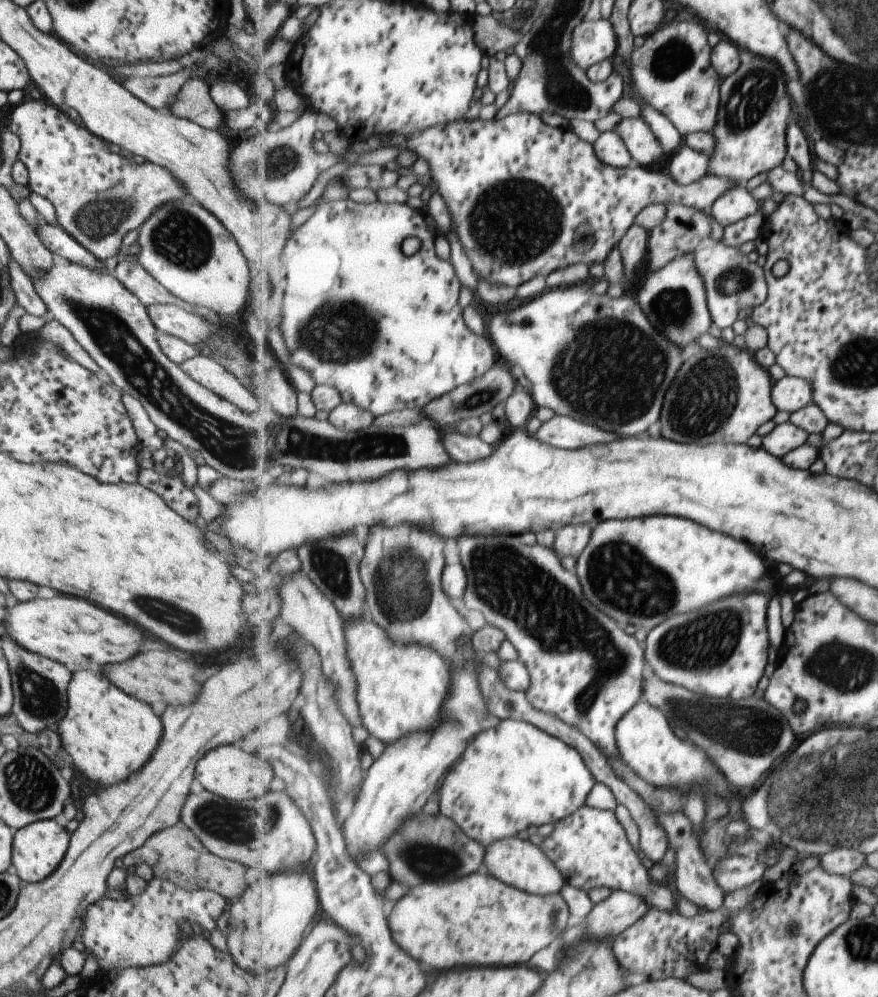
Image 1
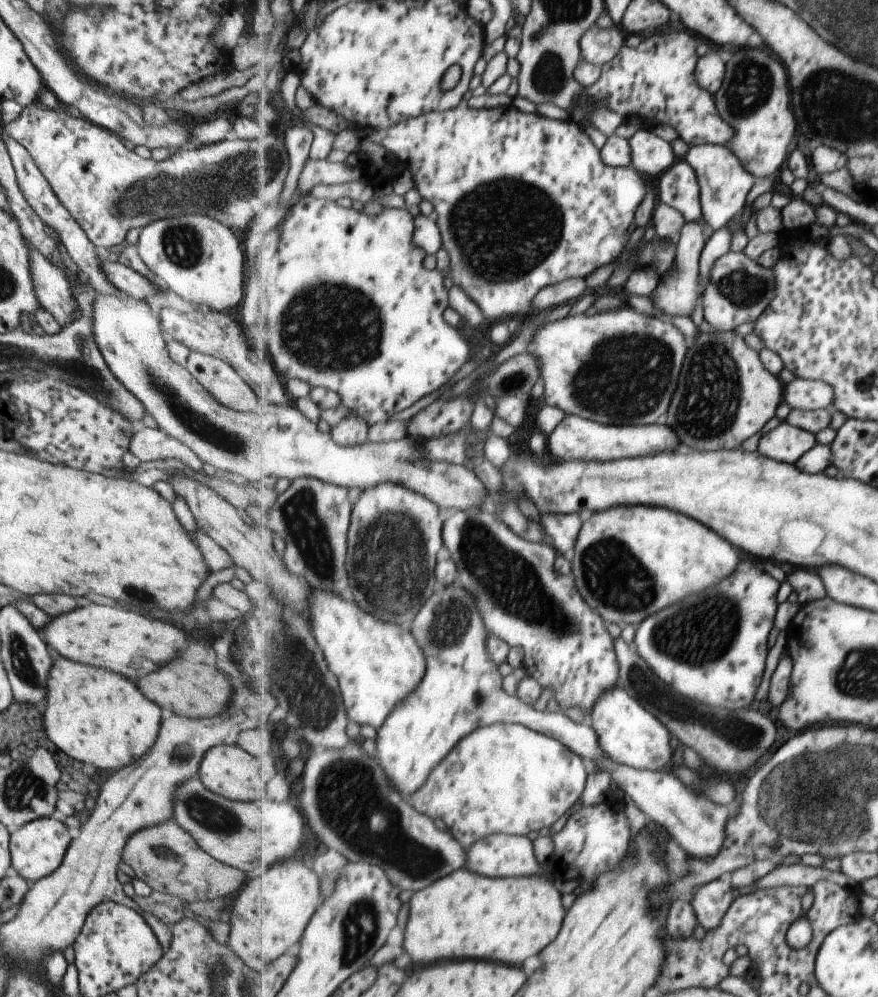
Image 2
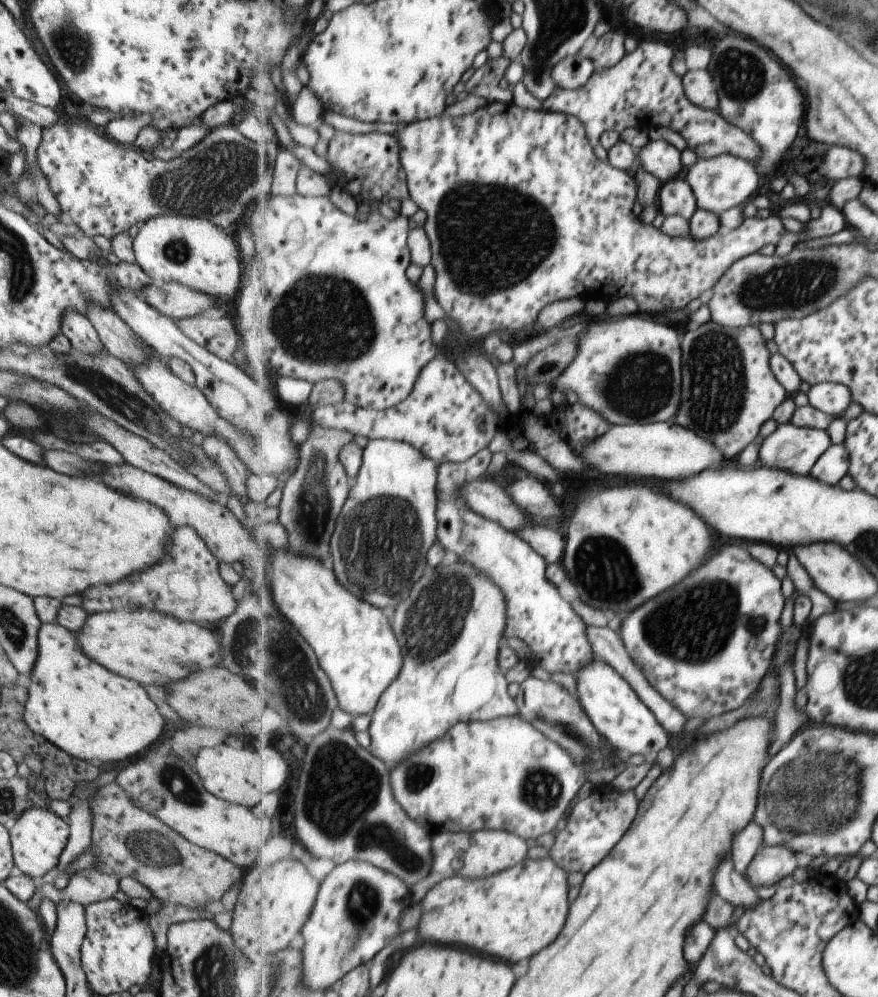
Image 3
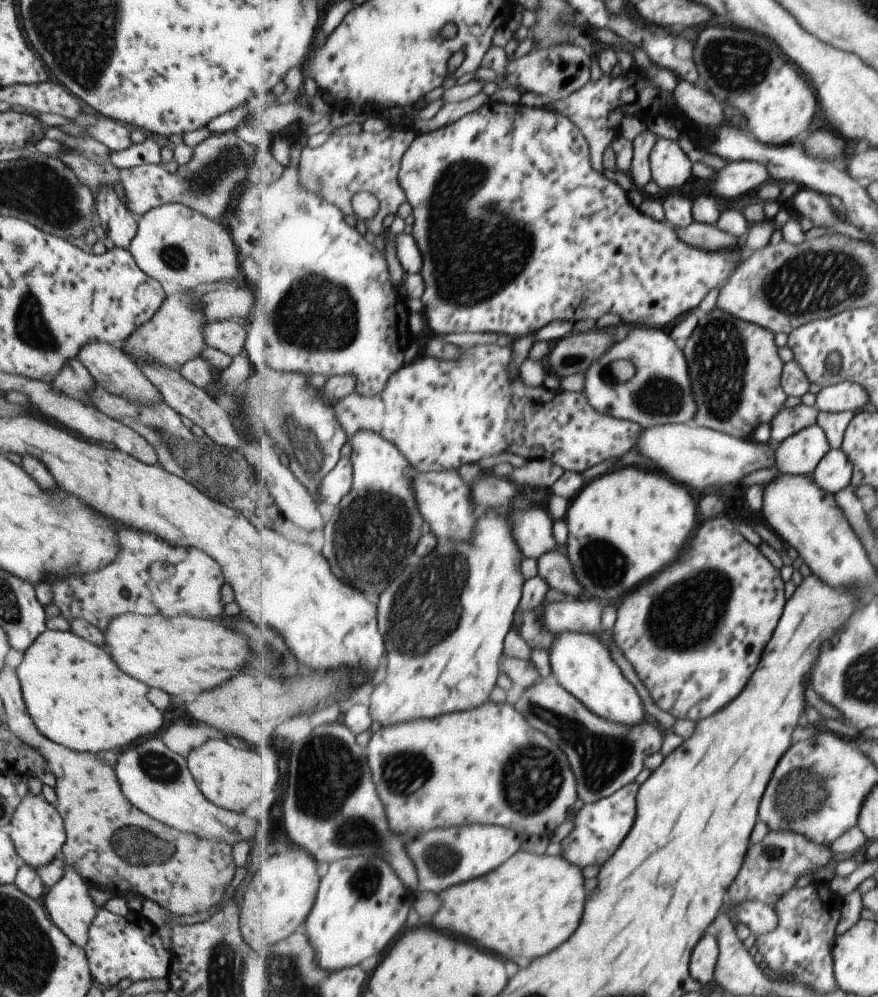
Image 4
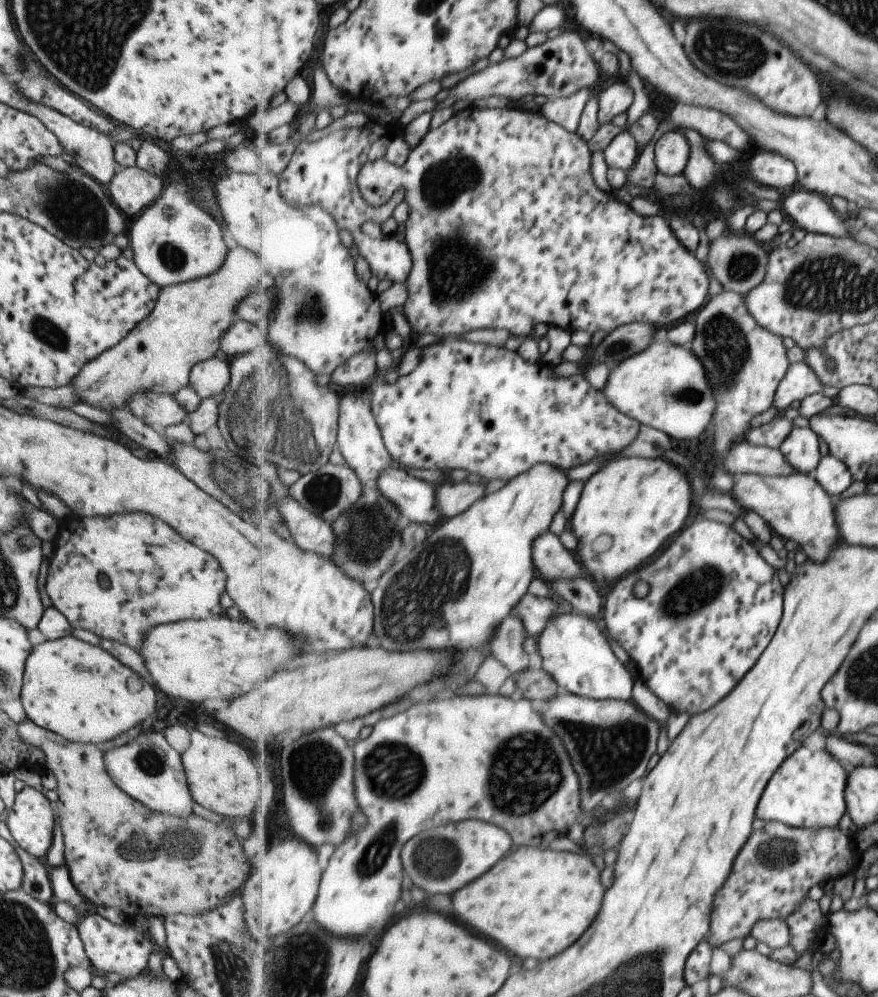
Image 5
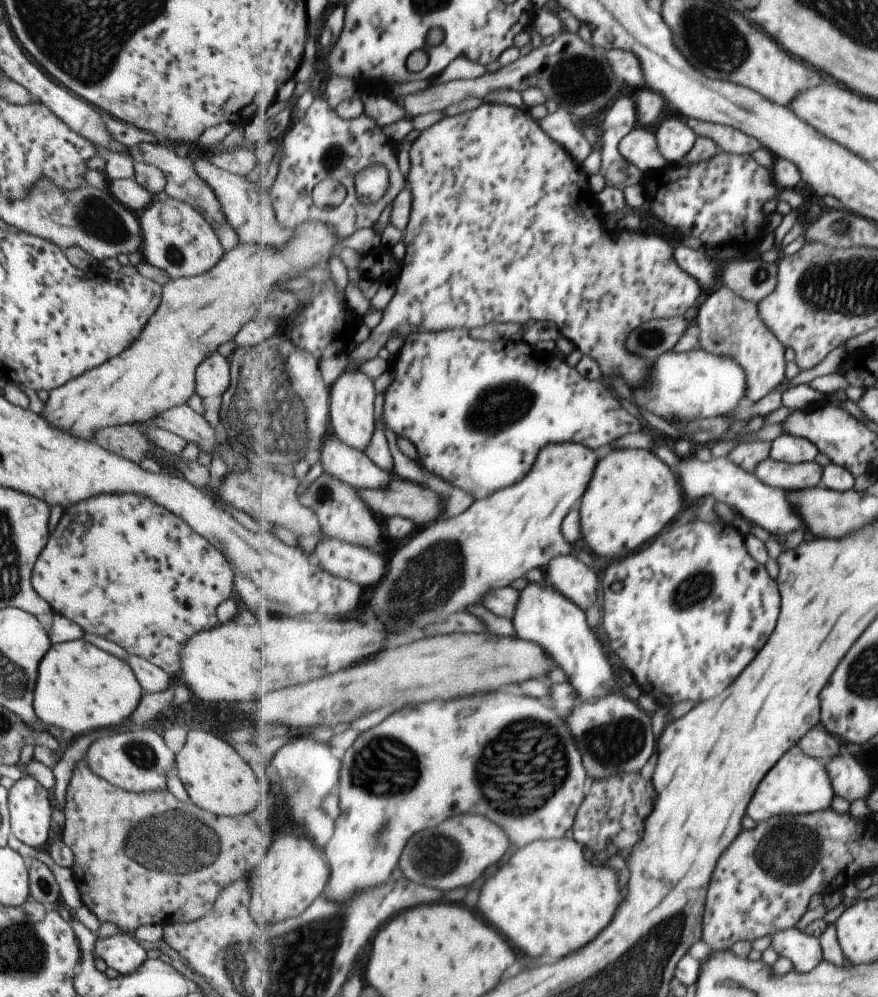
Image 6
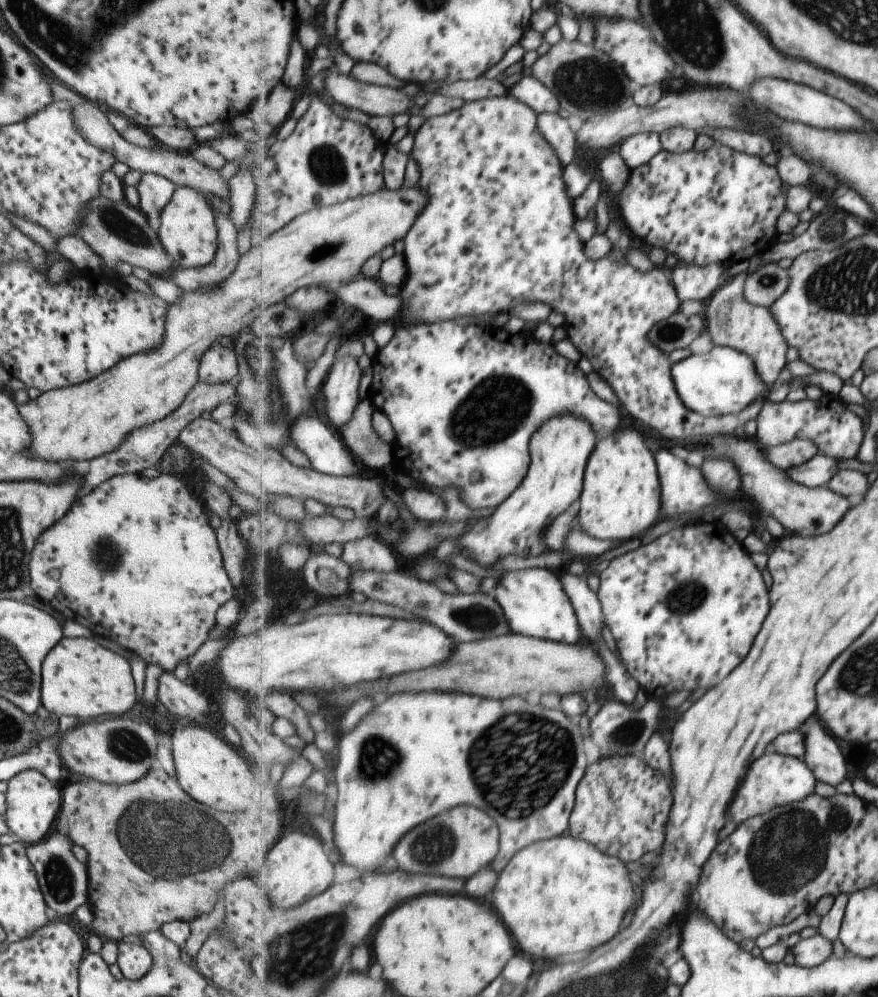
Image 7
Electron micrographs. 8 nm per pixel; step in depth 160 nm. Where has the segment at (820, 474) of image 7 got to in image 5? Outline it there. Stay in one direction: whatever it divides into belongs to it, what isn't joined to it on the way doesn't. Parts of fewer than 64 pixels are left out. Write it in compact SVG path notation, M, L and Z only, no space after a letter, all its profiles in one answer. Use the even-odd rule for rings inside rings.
M745 442L734 444L735 448L729 452L725 460L725 468L731 474L765 474L765 476L791 476L795 475L796 468L785 458L780 449L757 446Z

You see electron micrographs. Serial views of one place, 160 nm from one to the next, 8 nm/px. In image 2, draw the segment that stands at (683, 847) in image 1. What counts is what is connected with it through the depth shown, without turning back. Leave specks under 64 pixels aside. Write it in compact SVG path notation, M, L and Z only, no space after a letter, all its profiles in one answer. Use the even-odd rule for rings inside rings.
M727 878L697 888L693 906L697 910L701 926L706 931L718 929L736 899L736 890Z

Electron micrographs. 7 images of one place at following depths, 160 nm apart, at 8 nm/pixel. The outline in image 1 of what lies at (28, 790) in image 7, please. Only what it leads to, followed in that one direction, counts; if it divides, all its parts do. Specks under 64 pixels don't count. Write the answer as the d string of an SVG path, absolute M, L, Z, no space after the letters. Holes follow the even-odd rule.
M43 819L14 831L10 846L10 861L22 884L43 880L57 868L70 837L63 823L60 819Z

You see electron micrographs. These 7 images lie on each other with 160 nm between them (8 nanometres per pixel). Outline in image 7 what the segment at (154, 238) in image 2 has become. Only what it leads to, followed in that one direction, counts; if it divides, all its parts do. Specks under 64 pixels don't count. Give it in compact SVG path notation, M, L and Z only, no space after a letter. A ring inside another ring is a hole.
M175 188L169 202L159 212L159 226L155 234L161 250L165 250L175 269L197 269L209 265L215 256L217 230L213 222L213 212L201 198L201 193L193 191L193 188Z

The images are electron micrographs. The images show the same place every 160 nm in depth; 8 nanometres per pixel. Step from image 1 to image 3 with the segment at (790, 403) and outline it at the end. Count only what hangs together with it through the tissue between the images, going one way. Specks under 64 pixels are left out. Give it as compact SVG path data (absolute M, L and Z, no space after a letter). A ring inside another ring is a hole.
M824 382L812 385L809 392L810 404L834 417L843 415L854 402L852 390L844 384Z

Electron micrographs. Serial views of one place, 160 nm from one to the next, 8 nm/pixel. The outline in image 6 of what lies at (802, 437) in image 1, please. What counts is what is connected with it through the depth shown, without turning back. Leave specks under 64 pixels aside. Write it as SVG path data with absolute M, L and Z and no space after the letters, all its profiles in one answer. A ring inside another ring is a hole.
M783 433L772 442L770 458L778 462L809 463L814 462L819 453L819 448L811 440Z

